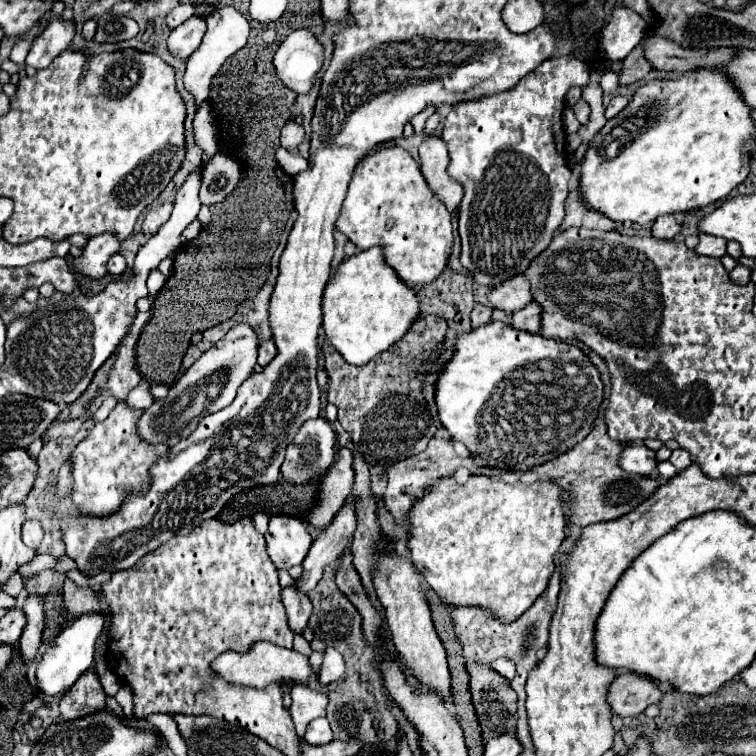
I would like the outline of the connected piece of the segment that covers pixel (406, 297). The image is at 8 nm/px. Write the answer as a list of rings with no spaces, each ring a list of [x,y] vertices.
[[[370,248],[338,266],[322,296],[324,334],[348,364],[362,366],[398,342],[420,316],[416,288],[408,288],[384,260],[382,248]]]

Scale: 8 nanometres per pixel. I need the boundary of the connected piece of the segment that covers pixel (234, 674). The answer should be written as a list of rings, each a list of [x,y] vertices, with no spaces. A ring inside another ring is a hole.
[[[256,642],[248,652],[222,652],[214,662],[212,662],[212,672],[214,676],[226,680],[228,684],[238,684],[238,686],[250,686],[250,688],[268,688],[270,684],[278,686],[306,686],[308,680],[314,676],[314,668],[310,666],[308,658],[296,650],[280,648],[270,642]]]

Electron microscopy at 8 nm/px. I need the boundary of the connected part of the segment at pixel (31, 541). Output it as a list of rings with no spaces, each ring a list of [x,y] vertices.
[[[30,520],[30,522],[24,522],[24,526],[22,526],[22,540],[24,540],[24,544],[28,546],[28,548],[32,548],[32,550],[38,550],[38,546],[40,546],[40,542],[42,542],[42,526],[40,526],[40,522],[36,522],[36,520]]]

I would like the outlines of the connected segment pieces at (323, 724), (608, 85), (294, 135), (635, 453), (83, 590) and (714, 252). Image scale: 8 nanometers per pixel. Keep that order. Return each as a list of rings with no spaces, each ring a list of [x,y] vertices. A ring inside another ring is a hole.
[[[326,718],[312,720],[312,722],[308,724],[306,734],[304,734],[304,742],[312,744],[312,746],[322,746],[322,744],[332,742],[332,730],[330,730],[328,720],[326,720]]]
[[[606,72],[600,80],[600,88],[606,92],[606,94],[614,94],[616,88],[618,88],[618,78],[614,72]]]
[[[288,122],[284,128],[282,128],[282,136],[280,136],[280,144],[282,148],[286,150],[296,150],[304,140],[304,128],[296,122]]]
[[[630,442],[630,444],[624,446],[624,452],[620,456],[620,466],[626,472],[648,476],[658,466],[656,452],[650,450],[650,448],[646,448],[642,442]]]
[[[70,578],[64,582],[64,606],[68,610],[68,618],[76,618],[84,612],[100,612],[102,600],[90,586],[78,586]]]
[[[700,236],[700,244],[696,246],[698,254],[712,256],[712,258],[722,258],[726,254],[726,240],[720,240],[718,236]]]

